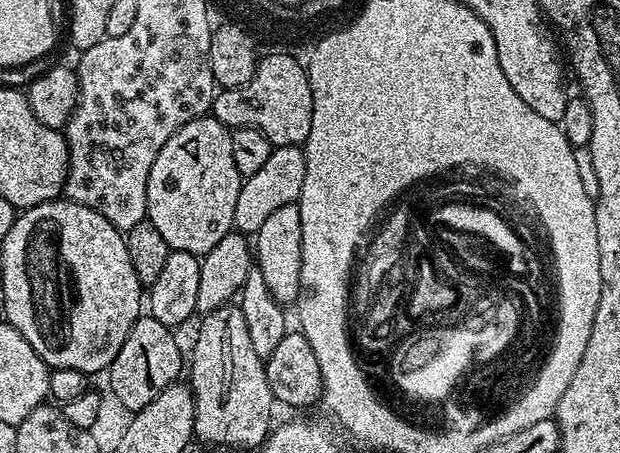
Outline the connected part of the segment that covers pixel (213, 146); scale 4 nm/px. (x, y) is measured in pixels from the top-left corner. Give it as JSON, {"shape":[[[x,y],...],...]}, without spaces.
{"shape":[[[209,114],[199,116],[186,126],[182,126],[162,146],[158,158],[154,158],[154,166],[150,166],[150,182],[146,182],[146,202],[148,214],[146,219],[166,238],[169,249],[173,252],[189,252],[203,258],[228,232],[234,228],[234,206],[238,206],[238,194],[242,177],[238,174],[238,166],[234,166],[234,142],[232,133],[216,117]]]}

